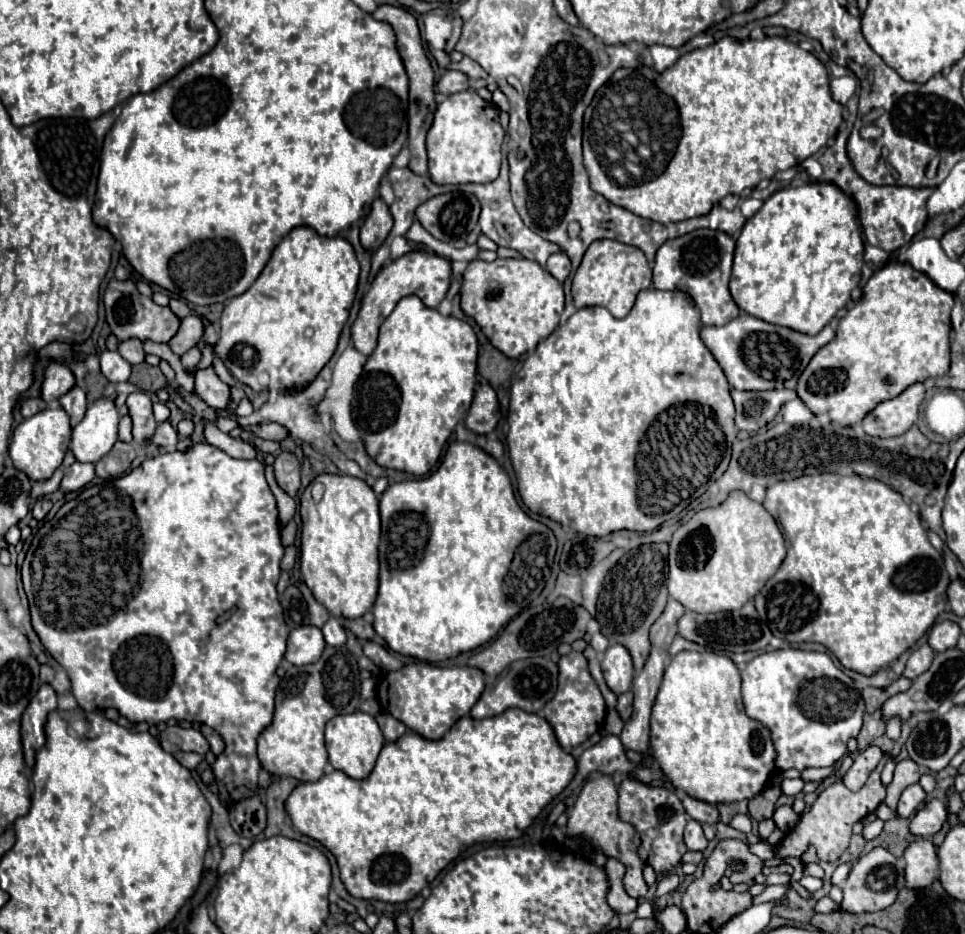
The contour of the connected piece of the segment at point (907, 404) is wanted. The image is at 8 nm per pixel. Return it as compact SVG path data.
M923 384L909 386L903 394L897 398L885 400L877 404L865 418L863 418L863 430L869 436L875 438L893 438L903 432L907 432L919 414L919 404L925 396Z

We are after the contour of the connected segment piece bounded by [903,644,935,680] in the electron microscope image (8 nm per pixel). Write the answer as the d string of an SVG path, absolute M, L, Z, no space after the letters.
M923 644L921 648L917 648L917 650L909 656L909 660L907 660L907 664L905 664L905 670L903 670L903 676L909 678L909 680L913 680L913 678L917 678L919 674L927 672L929 666L931 666L931 662L933 662L933 656L935 656L935 652L929 648L929 644Z

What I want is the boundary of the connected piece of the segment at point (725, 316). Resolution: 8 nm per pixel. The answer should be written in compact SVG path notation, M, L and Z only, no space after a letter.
M693 230L685 236L667 240L655 256L653 286L657 290L683 290L701 310L701 326L723 326L739 316L739 308L729 294L735 240L721 230Z

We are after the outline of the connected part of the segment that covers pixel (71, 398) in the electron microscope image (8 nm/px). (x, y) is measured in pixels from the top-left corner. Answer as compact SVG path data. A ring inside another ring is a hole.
M73 388L69 390L65 396L59 398L61 406L65 408L65 412L69 414L71 426L77 426L83 420L83 414L87 412L87 398L85 392L81 388Z

